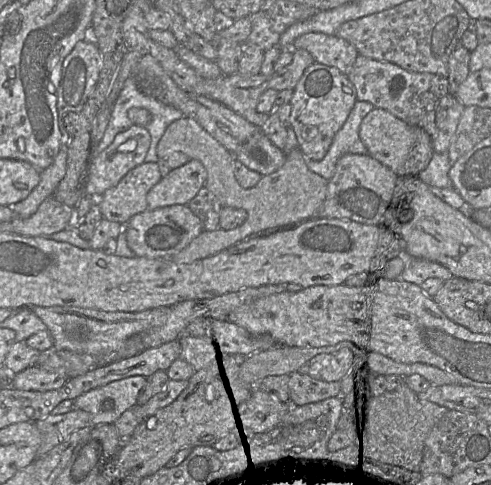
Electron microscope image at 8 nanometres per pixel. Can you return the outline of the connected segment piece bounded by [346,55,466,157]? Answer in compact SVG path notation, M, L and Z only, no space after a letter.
M361 55L346 74L353 84L358 101L382 108L409 125L424 129L432 138L439 155L449 156L454 150L464 124L466 107L449 92L448 80L431 73L415 73L383 61Z

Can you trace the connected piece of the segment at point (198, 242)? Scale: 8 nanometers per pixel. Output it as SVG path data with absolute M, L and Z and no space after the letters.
M183 117L180 118L174 122L172 122L166 129L163 137L160 139L158 146L157 146L157 154L159 159L165 159L167 160L168 157L174 153L174 152L181 152L186 154L190 159L195 159L200 161L206 168L207 170L207 180L205 183L206 188L214 194L214 196L219 200L219 202L222 204L223 207L233 207L233 208L238 208L238 209L243 209L247 212L248 216L246 221L239 227L232 229L232 230L223 230L221 228L214 230L214 231L205 231L203 230L187 247L185 247L184 249L182 249L181 251L177 252L176 254L170 256L170 257L161 257L161 258L170 258L170 260L172 260L175 263L178 264L189 264L192 262L195 262L197 260L201 260L201 259L205 259L208 257L211 257L213 255L216 255L242 241L245 241L251 237L256 236L257 233L261 232L261 231L265 231L267 229L272 229L272 228L277 228L277 227L283 227L283 226L287 226L287 225L293 225L293 224L298 224L300 222L312 219L315 217L318 208L320 207L320 205L323 203L323 201L325 200L326 197L326 193L327 193L327 183L328 181L324 178L322 178L321 176L313 173L306 165L306 158L303 155L303 153L301 152L301 150L299 148L296 148L292 151L290 151L289 153L287 153L287 158L286 158L286 162L285 164L276 172L269 174L269 175L264 175L261 177L260 181L257 183L256 186L249 188L249 189L245 189L243 187L240 186L240 184L238 183L236 177L235 177L235 162L236 162L236 158L234 157L234 153L230 152L228 149L226 149L218 140L216 140L211 134L209 134L196 120L190 118L190 117Z

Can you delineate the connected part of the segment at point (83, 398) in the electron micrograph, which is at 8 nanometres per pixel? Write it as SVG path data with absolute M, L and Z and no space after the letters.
M131 376L92 389L73 400L73 409L88 412L93 426L113 424L123 412L137 404L138 395L144 387L146 379L147 377L144 376Z

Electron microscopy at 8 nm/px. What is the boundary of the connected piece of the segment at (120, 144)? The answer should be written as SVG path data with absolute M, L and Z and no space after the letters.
M134 124L118 133L106 149L91 158L86 193L100 198L130 170L145 162L150 145L151 134L145 127Z

